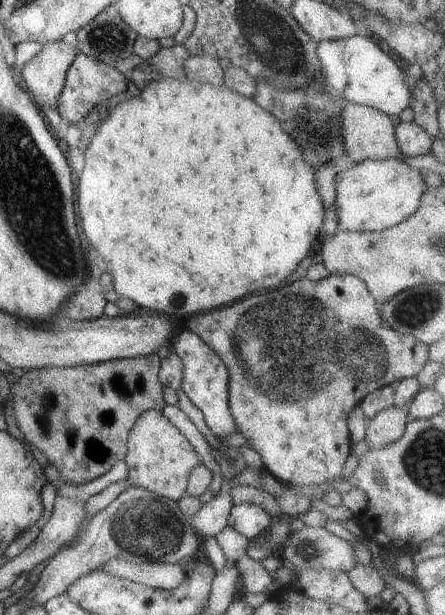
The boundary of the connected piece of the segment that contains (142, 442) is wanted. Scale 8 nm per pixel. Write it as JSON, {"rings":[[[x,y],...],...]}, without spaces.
{"rings":[[[145,410],[131,426],[126,439],[126,453],[124,462],[128,468],[128,476],[122,480],[106,486],[99,493],[90,496],[85,501],[86,517],[74,537],[65,545],[71,545],[75,537],[85,530],[89,520],[97,511],[105,508],[121,491],[129,486],[141,487],[145,491],[155,493],[157,497],[165,497],[171,501],[178,501],[187,487],[189,471],[200,464],[200,456],[193,450],[187,439],[160,411]]]}

